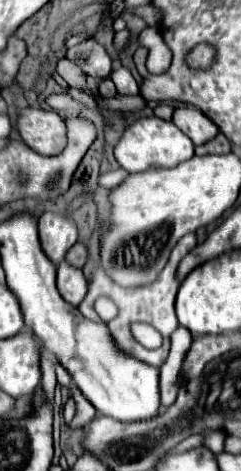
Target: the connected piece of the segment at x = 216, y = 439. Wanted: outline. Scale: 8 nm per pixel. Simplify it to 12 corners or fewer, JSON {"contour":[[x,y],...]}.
{"contour":[[221,431],[205,433],[205,447],[213,453],[223,451],[225,435]]}

